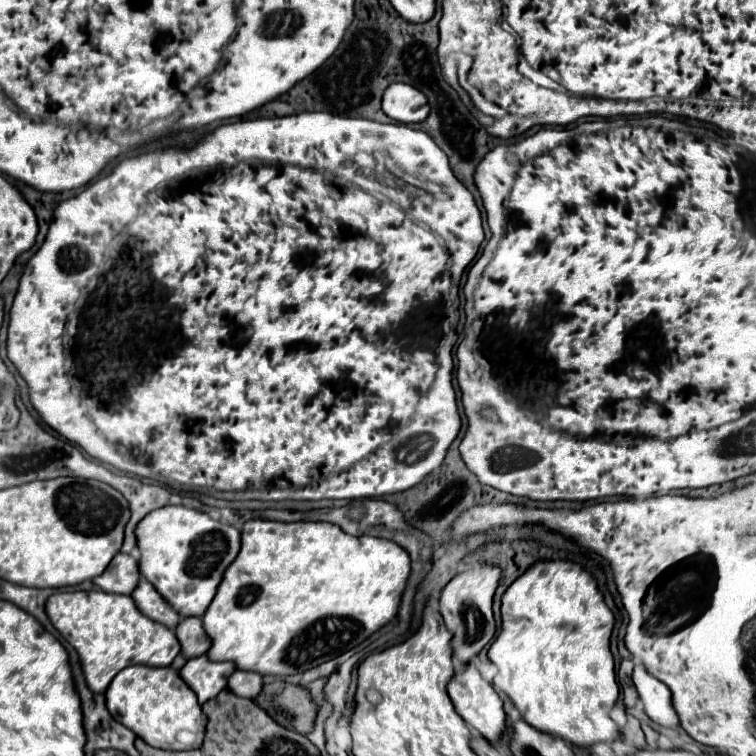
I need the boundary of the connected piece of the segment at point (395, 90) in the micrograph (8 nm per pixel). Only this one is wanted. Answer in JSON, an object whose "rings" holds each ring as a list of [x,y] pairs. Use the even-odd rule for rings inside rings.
{"rings":[[[390,84],[384,92],[382,110],[388,118],[402,124],[418,124],[428,116],[428,100],[410,84]]]}

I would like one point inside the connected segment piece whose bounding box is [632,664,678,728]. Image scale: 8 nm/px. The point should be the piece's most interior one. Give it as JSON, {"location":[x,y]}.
{"location":[655,696]}

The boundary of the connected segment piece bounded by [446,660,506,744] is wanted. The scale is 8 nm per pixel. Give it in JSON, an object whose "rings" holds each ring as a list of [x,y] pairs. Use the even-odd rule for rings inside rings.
{"rings":[[[472,660],[460,672],[454,672],[446,690],[456,706],[456,712],[468,722],[468,726],[474,728],[478,734],[482,734],[486,740],[490,740],[494,744],[500,738],[500,734],[504,732],[504,722],[506,722],[506,716],[502,710],[502,700],[494,692],[494,688],[480,676],[480,672],[476,670]]]}

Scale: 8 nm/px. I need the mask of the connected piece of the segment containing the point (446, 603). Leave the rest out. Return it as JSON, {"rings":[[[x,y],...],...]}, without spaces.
{"rings":[[[478,564],[476,568],[464,570],[460,574],[456,574],[446,588],[442,590],[440,596],[440,612],[444,616],[446,628],[450,628],[450,632],[454,634],[452,638],[452,648],[454,648],[454,668],[462,668],[470,658],[474,658],[494,636],[496,630],[496,622],[494,622],[494,614],[492,614],[492,600],[500,582],[502,570],[500,566],[494,564]]]}

